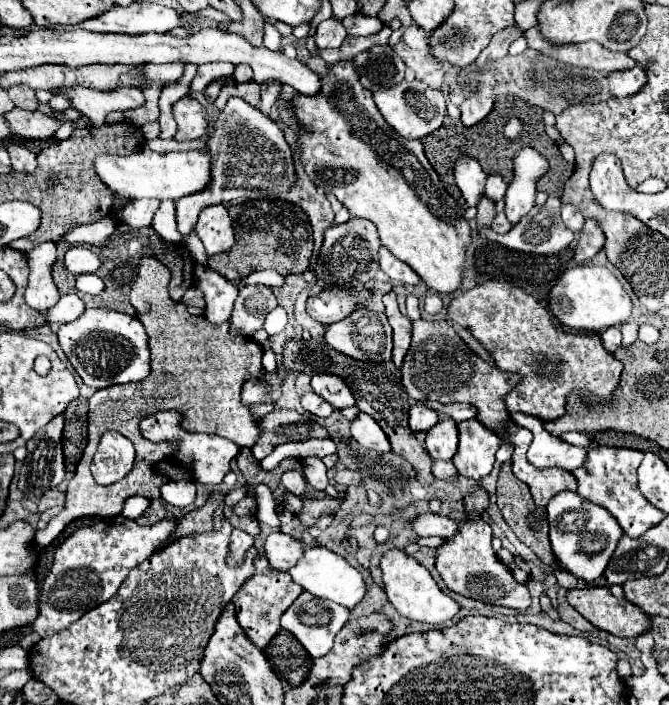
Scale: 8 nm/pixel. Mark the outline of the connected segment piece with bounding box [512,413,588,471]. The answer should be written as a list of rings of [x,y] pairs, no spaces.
[[[512,413],[512,419],[520,427],[532,429],[534,441],[528,449],[528,457],[530,457],[530,463],[534,463],[536,467],[562,467],[566,471],[574,471],[576,467],[580,467],[586,461],[588,449],[574,447],[574,445],[562,441],[560,437],[548,433],[542,427],[540,419],[536,419],[532,415],[524,415],[524,413]]]

